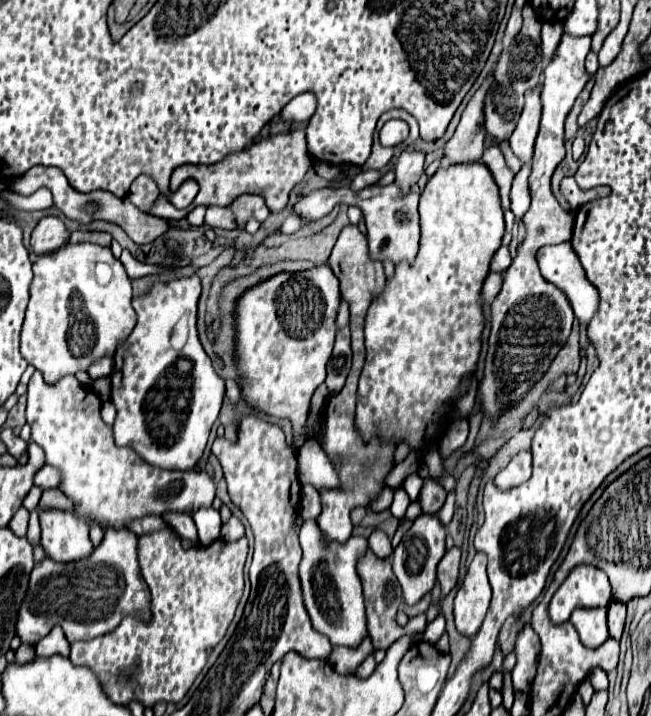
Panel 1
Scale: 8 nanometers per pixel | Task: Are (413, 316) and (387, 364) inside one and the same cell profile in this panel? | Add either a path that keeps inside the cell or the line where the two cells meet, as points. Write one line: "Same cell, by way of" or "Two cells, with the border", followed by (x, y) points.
Same cell, by way of (402, 342)

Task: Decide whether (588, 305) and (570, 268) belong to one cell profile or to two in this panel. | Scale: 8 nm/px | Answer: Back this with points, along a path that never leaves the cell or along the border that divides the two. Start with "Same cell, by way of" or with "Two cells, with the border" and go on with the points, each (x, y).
Same cell, by way of (580, 287)

